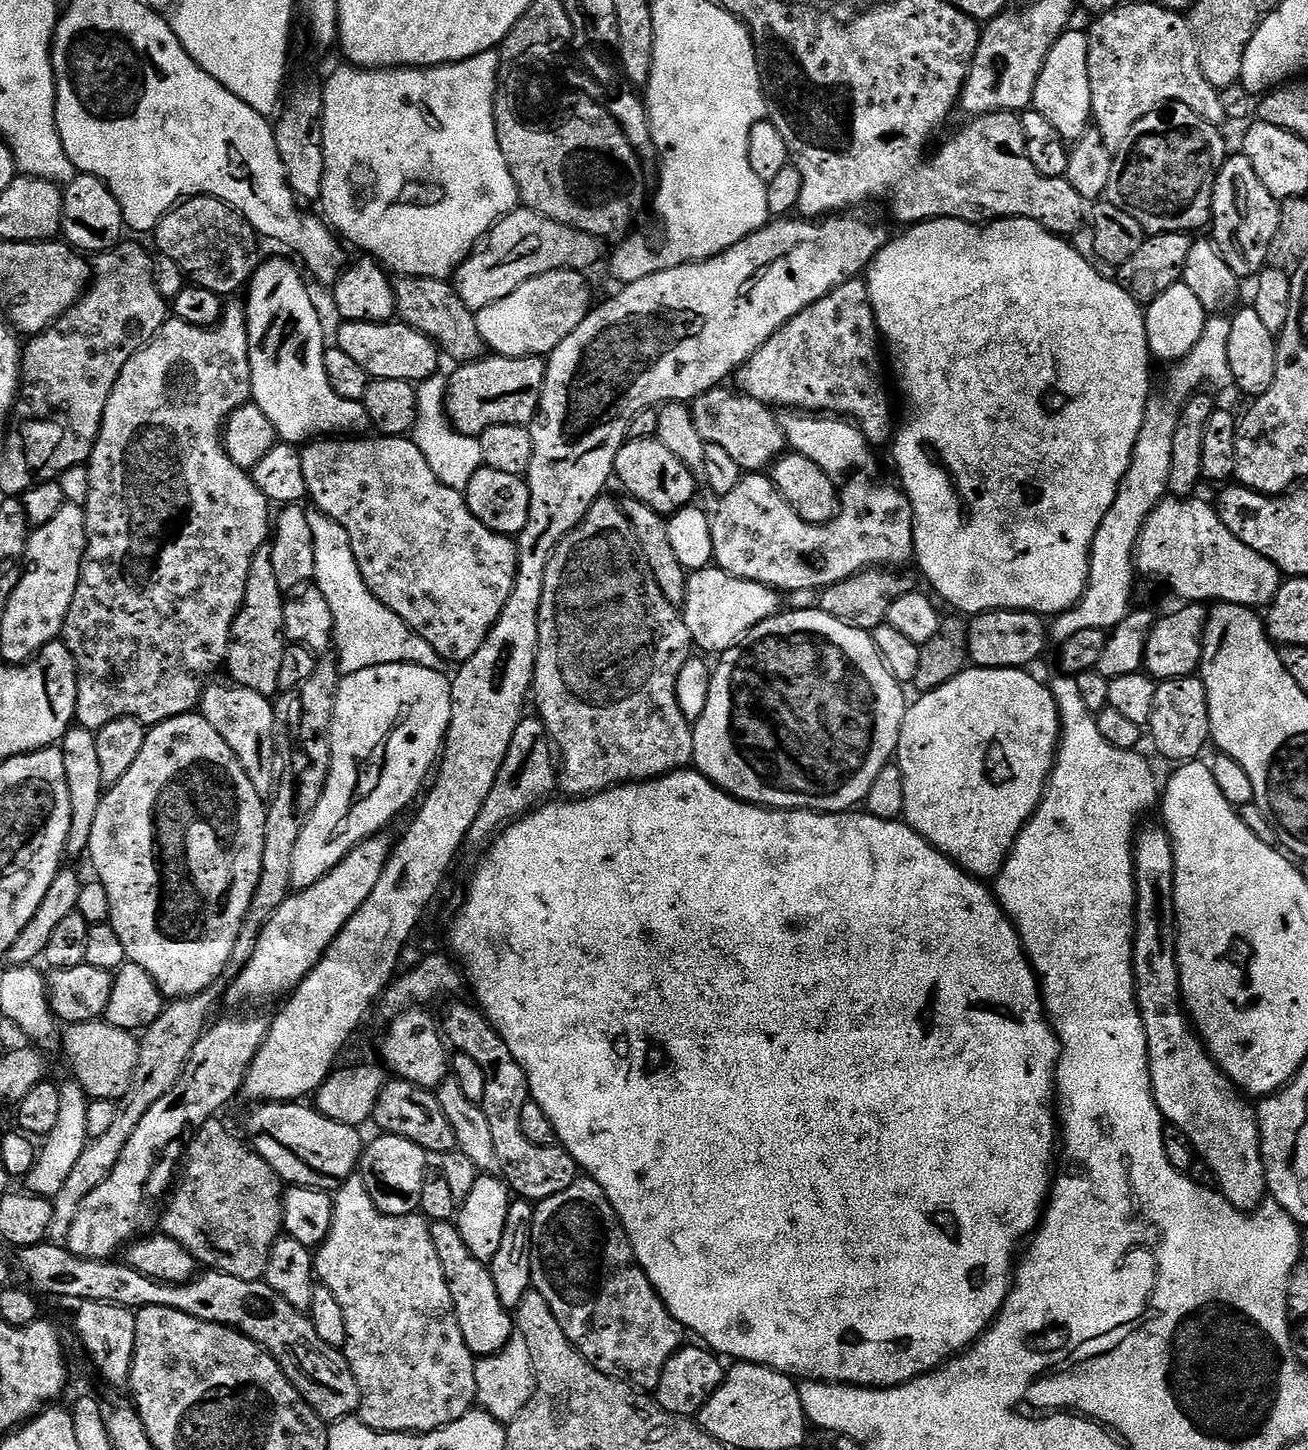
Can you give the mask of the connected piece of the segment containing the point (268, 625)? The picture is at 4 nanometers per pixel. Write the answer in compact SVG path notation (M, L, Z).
M265 546L260 549L250 568L250 578L246 582L244 605L242 605L240 612L236 615L236 621L232 627L232 640L228 643L226 672L232 675L229 676L231 683L241 684L243 688L249 688L269 698L275 697L275 692L279 693L281 691L278 674L282 671L282 654L286 647L286 637L284 634L285 603L286 594L278 586L278 577L274 574L271 547Z

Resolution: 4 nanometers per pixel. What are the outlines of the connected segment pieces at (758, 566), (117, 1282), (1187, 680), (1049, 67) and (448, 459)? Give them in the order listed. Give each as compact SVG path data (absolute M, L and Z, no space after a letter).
M764 474L741 475L738 486L730 494L719 497L716 516L711 517L712 537L714 538L715 567L750 582L764 584L787 594L796 590L823 590L843 580L849 580L873 566L900 566L912 564L916 543L914 542L914 518L912 504L907 492L895 483L879 484L876 480L867 480L857 475L857 480L849 479L840 492L840 510L828 524L806 522L782 498L771 479Z
M45 1242L19 1249L20 1268L37 1293L61 1296L75 1302L106 1302L123 1308L169 1308L202 1322L235 1328L255 1344L261 1344L278 1362L286 1378L304 1395L305 1402L325 1420L335 1422L355 1417L360 1411L360 1391L348 1359L339 1348L326 1346L314 1331L311 1319L294 1310L282 1294L258 1280L243 1280L215 1270L205 1271L184 1284L158 1282L143 1276L127 1262L87 1260L75 1256L64 1244Z
M1199 675L1183 676L1177 680L1165 680L1156 689L1154 714L1150 725L1156 748L1168 760L1192 762L1204 747L1209 747L1212 727L1206 686Z
M1069 30L1058 38L1058 42L1054 42L1042 66L1042 74L1038 74L1032 102L1035 111L1040 112L1064 140L1075 142L1087 134L1093 118L1088 77L1088 38L1083 31Z
M437 374L419 381L416 397L418 410L416 411L416 425L410 433L411 439L416 441L426 462L430 462L430 470L438 474L440 481L454 490L464 492L470 478L474 478L478 469L484 467L484 459L479 439L458 432L450 422L448 408L444 404L448 397L448 376Z

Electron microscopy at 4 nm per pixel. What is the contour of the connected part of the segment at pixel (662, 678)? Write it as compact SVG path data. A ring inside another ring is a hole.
M605 494L590 506L582 522L574 530L570 530L561 544L556 547L556 553L546 566L546 582L542 586L542 606L538 614L538 658L536 659L536 678L534 681L534 704L539 719L543 720L548 729L553 745L558 749L558 788L565 797L583 798L595 796L607 788L616 788L619 784L639 784L641 780L656 780L667 772L678 772L687 769L693 763L694 750L693 725L688 724L684 712L680 709L680 696L676 687L680 684L680 675L688 664L688 655L694 652L692 635L686 630L686 622L678 611L677 605L672 604L662 594L658 582L654 582L654 574L640 548L640 540L634 534L634 526L629 522L623 507L615 504Z

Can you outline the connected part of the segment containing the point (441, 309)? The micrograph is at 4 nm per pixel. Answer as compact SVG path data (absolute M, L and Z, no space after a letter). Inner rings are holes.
M400 276L393 279L392 285L399 323L408 324L429 336L441 353L447 359L449 356L456 360L457 365L471 364L485 355L486 347L482 334L478 334L476 312L465 306L448 280L436 280L433 276Z

